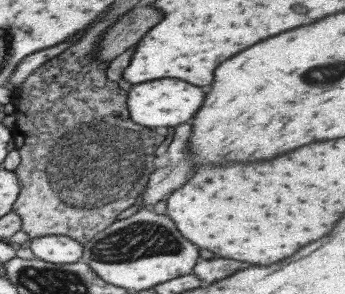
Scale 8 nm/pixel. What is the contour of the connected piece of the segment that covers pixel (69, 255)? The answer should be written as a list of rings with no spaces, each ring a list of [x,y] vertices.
[[[49,235],[32,238],[29,249],[35,259],[51,263],[75,263],[80,261],[83,245],[68,236]]]

